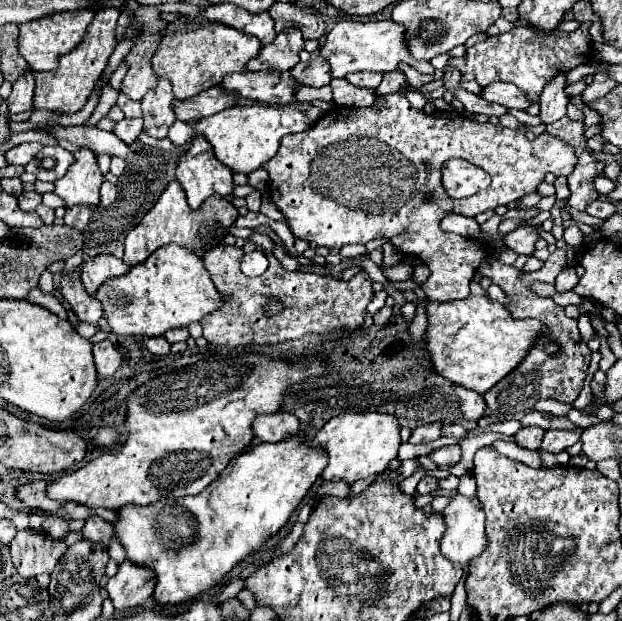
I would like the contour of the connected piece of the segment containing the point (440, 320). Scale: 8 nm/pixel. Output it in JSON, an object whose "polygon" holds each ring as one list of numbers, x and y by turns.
{"polygon":[[478,281,470,285,472,293,462,301,446,303,428,303,428,351,432,363,440,375,450,379,456,385,486,393,500,379,504,379,518,363,528,355,530,347,542,337,548,335,546,327,538,319,514,319,510,311,498,301,488,297,488,291,480,287]]}

